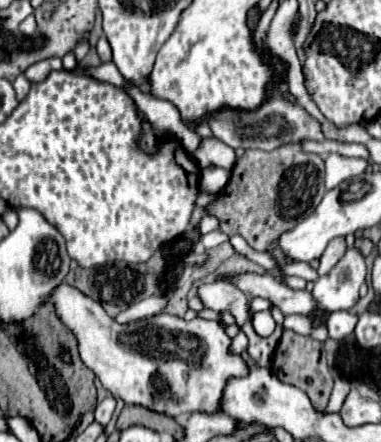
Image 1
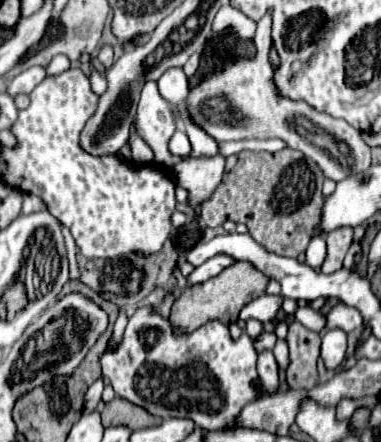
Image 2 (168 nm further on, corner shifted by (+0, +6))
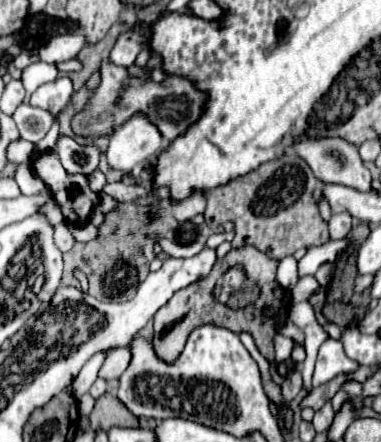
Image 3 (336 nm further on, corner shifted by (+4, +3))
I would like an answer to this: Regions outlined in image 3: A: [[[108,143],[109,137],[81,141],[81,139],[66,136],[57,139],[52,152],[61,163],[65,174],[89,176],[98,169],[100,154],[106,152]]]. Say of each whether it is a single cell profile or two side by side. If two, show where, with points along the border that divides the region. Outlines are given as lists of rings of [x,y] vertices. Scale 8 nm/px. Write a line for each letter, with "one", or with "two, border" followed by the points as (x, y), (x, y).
A: one

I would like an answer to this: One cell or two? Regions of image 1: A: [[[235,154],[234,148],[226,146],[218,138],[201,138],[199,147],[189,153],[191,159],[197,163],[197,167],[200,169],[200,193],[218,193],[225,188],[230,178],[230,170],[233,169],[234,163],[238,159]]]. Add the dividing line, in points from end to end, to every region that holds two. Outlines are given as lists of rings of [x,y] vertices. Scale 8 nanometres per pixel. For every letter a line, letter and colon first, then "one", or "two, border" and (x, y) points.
A: two, border (200, 169), (207, 166), (219, 166), (229, 171)

